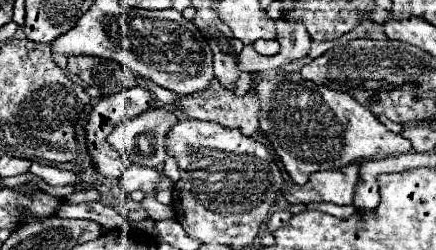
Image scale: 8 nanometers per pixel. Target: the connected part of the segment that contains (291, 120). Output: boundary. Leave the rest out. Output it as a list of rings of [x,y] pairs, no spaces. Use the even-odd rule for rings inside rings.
[[[255,72],[253,92],[259,98],[259,130],[275,148],[287,174],[295,184],[325,168],[341,168],[373,156],[411,152],[411,142],[389,132],[365,106],[345,92],[335,92],[301,78],[301,72]]]

